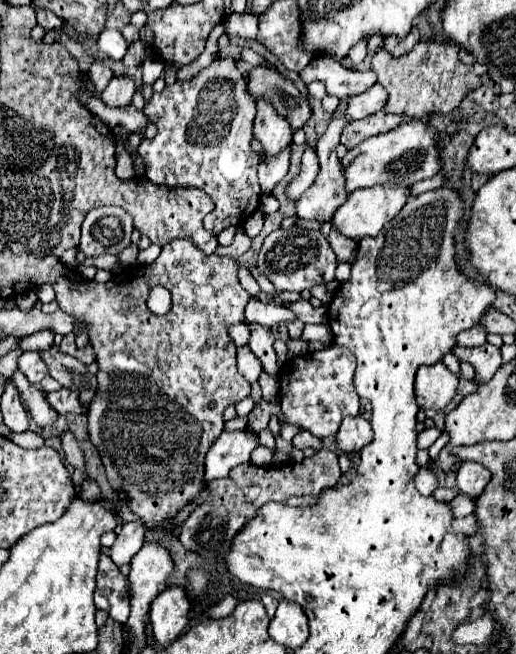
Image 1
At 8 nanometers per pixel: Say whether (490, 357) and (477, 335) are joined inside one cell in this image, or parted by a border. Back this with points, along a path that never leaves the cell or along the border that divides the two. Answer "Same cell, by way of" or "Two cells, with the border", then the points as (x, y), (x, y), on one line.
Two cells, with the border (456, 344), (462, 347), (475, 347), (484, 345), (484, 343), (487, 342)

